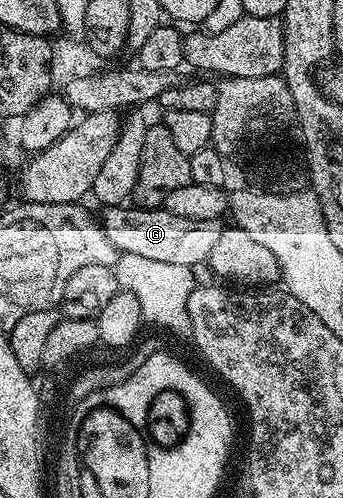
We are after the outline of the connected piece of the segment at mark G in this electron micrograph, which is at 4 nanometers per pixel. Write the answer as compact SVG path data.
M133 204L107 206L100 211L99 221L107 232L107 240L115 244L122 254L144 256L147 260L160 260L166 264L183 264L190 268L208 263L211 248L215 248L223 226L218 220L187 220L171 211L158 208L142 210Z

